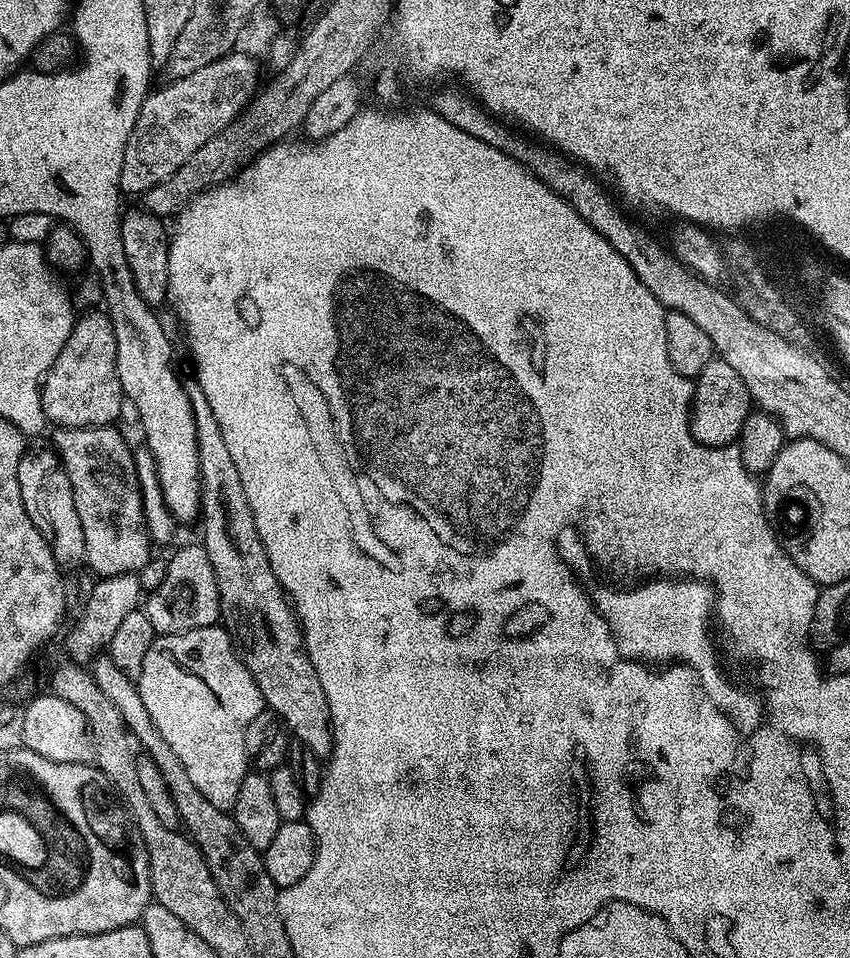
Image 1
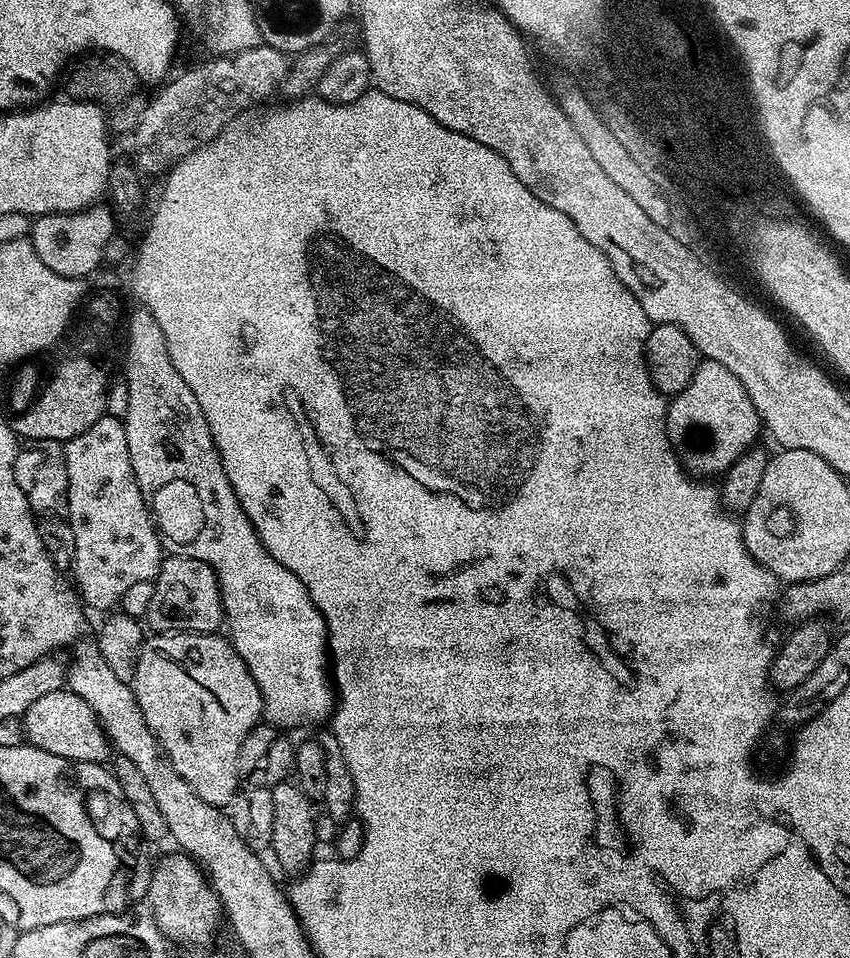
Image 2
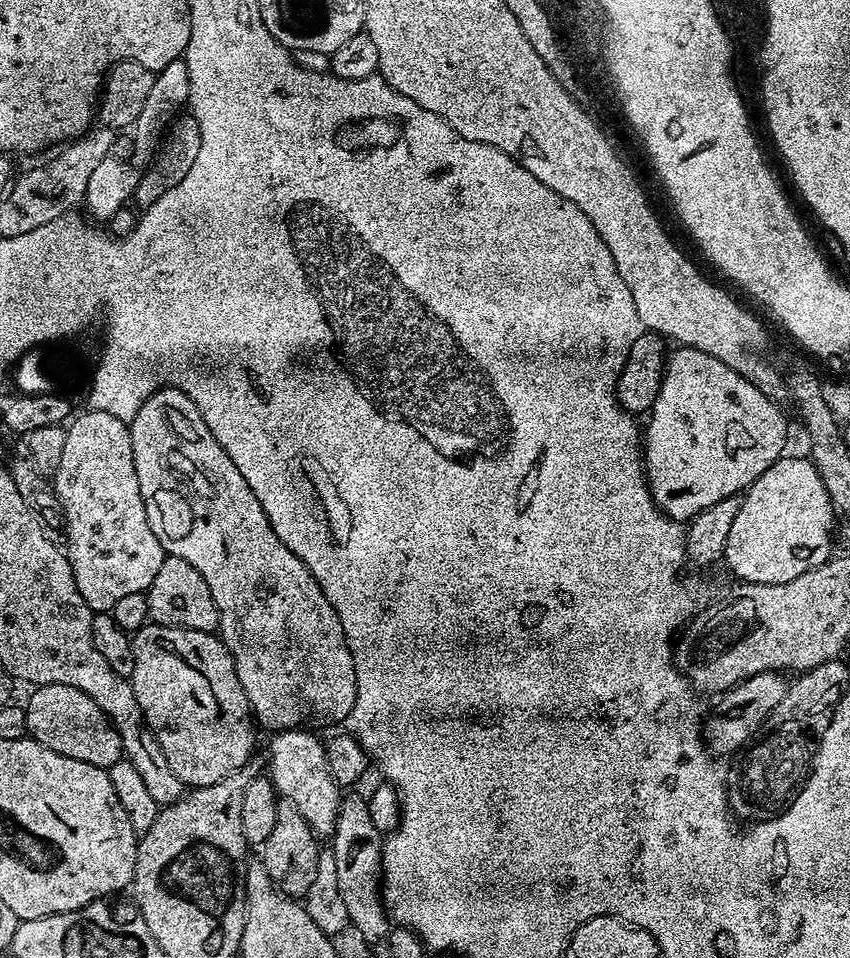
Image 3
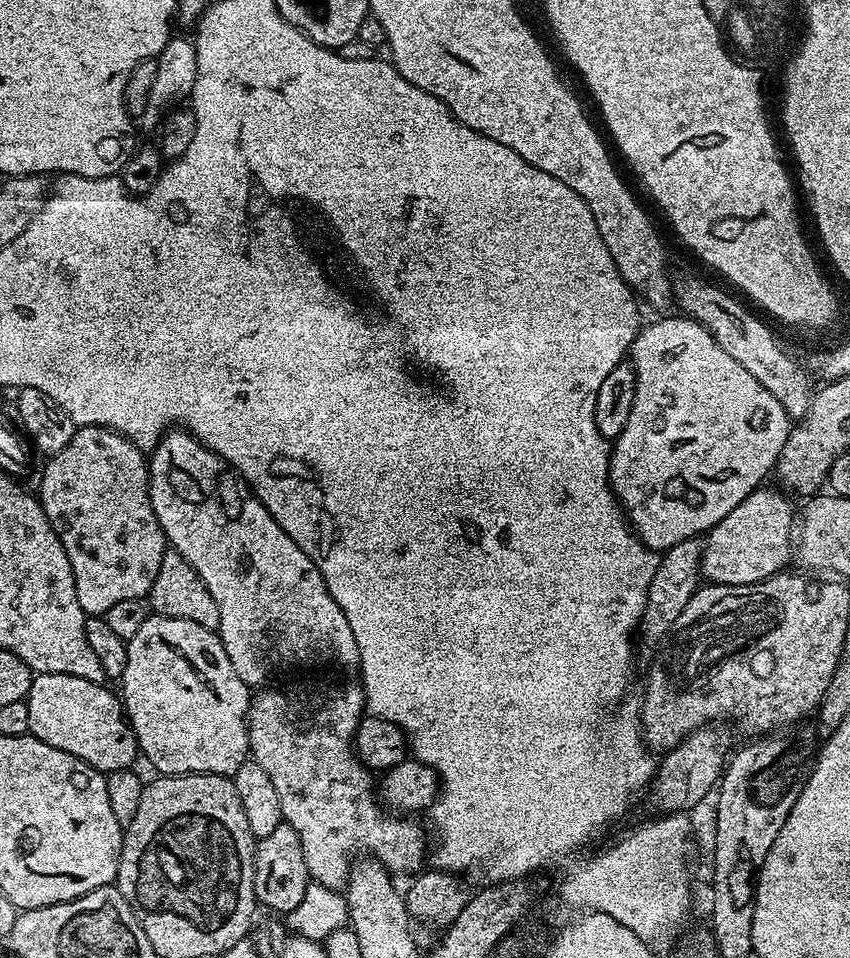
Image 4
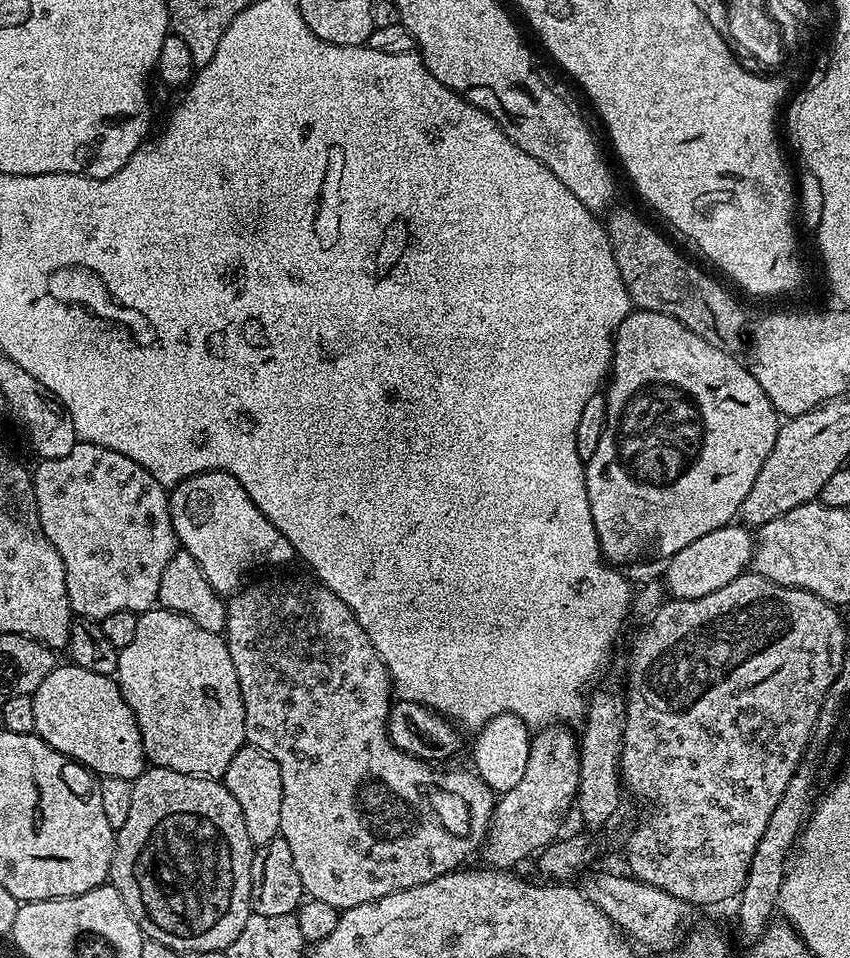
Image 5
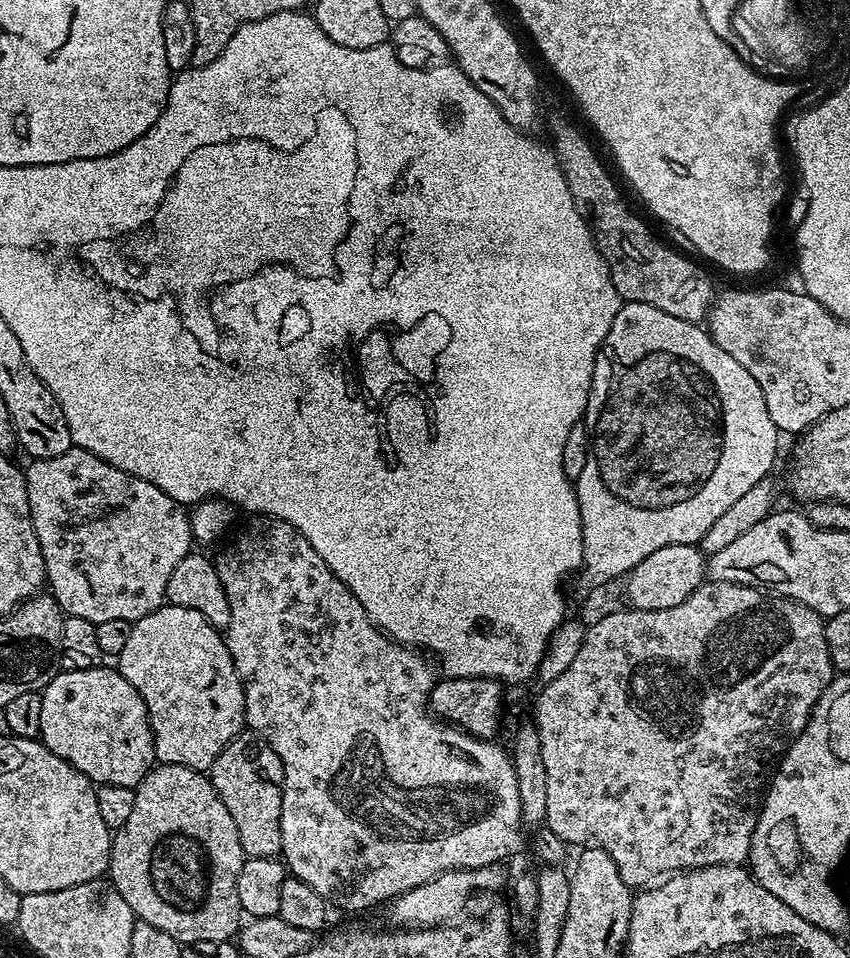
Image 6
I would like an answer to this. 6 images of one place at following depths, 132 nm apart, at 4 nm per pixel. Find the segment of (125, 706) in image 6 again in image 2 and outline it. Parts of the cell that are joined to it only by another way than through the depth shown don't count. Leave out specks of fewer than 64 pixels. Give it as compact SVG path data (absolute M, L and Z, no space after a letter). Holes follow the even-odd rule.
M67 687L38 698L38 702L24 712L22 723L27 743L50 754L58 754L58 758L91 764L104 764L109 759L110 741L96 712L86 706L78 694L68 691Z

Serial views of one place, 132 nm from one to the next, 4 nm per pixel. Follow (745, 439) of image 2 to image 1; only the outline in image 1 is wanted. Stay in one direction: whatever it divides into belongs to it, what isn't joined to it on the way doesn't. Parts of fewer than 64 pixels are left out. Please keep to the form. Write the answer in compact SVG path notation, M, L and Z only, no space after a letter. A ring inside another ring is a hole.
M719 358L713 360L702 370L700 376L695 377L692 389L692 436L700 444L708 448L723 448L739 441L740 431L746 422L749 412L753 411L752 395L746 390L746 382L727 362Z

